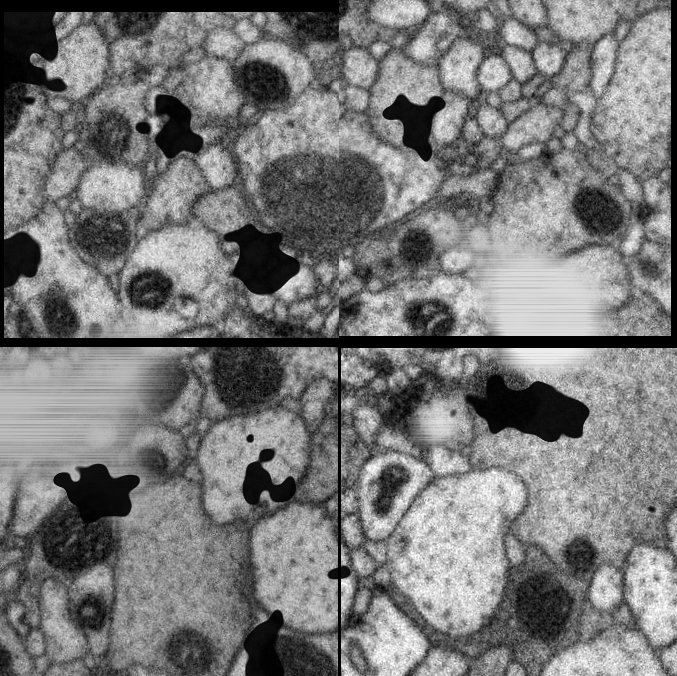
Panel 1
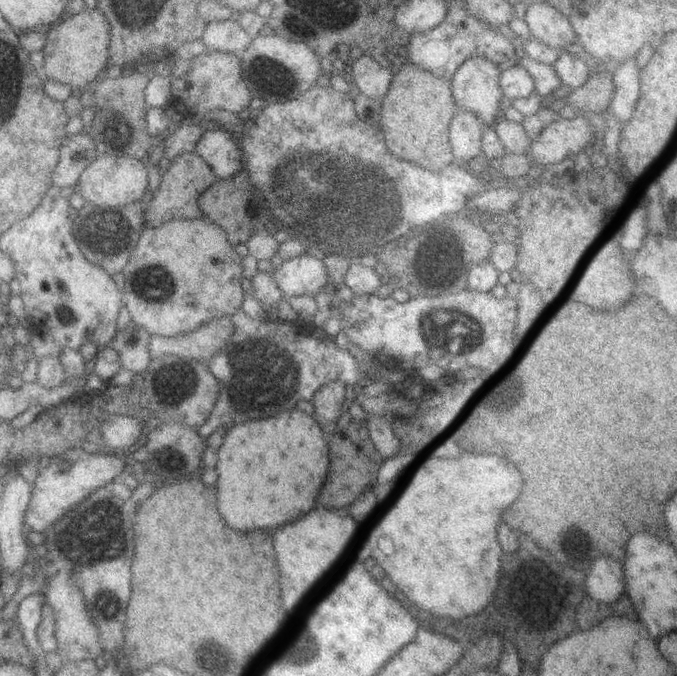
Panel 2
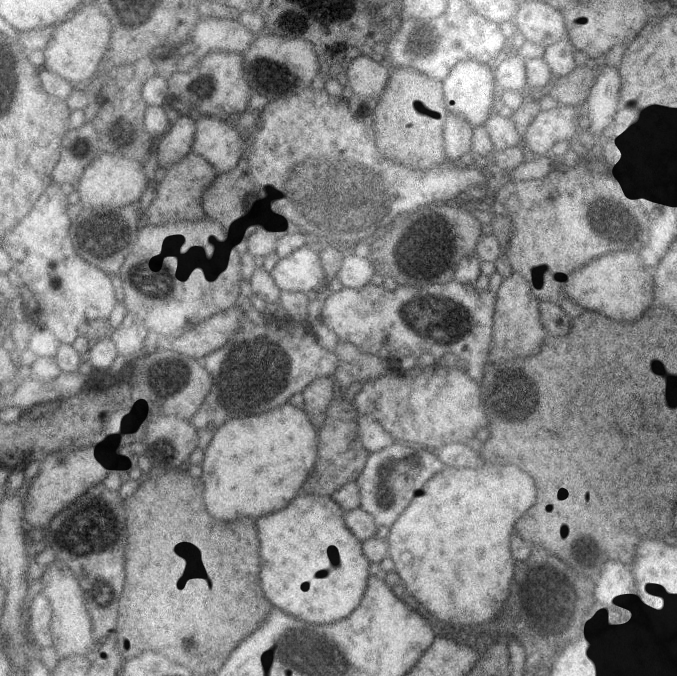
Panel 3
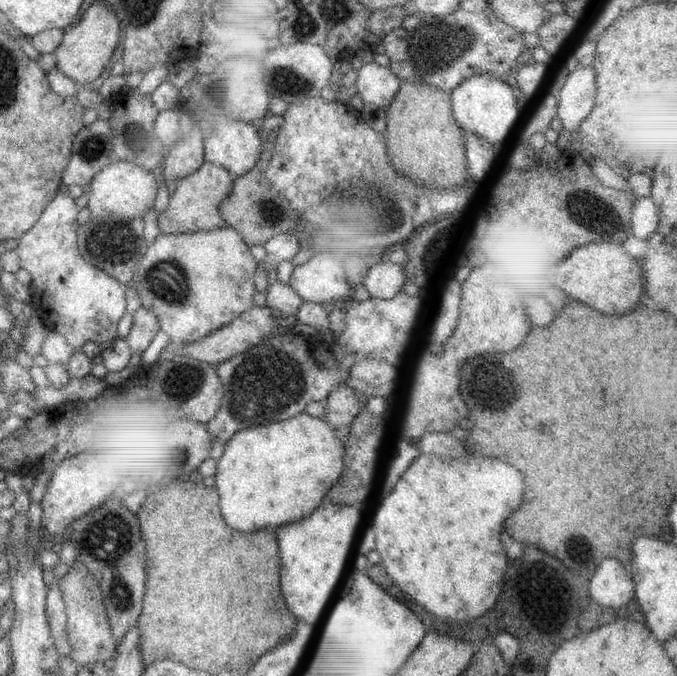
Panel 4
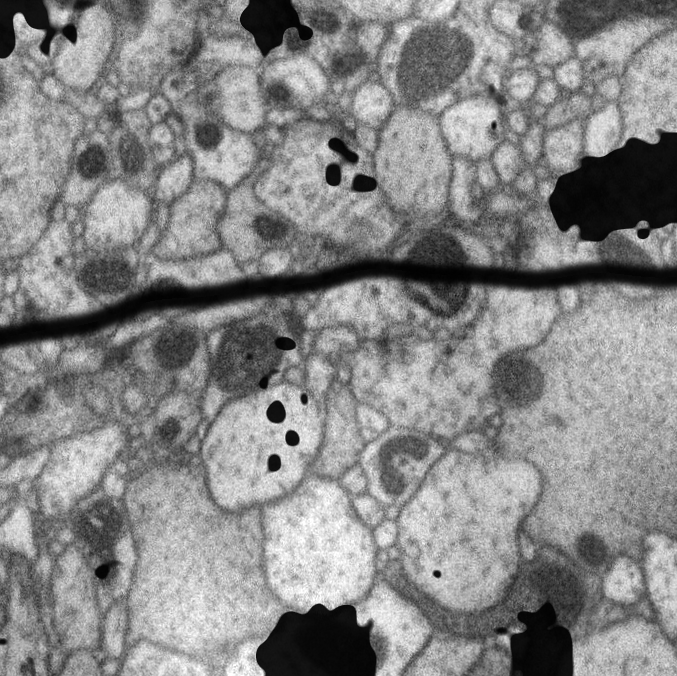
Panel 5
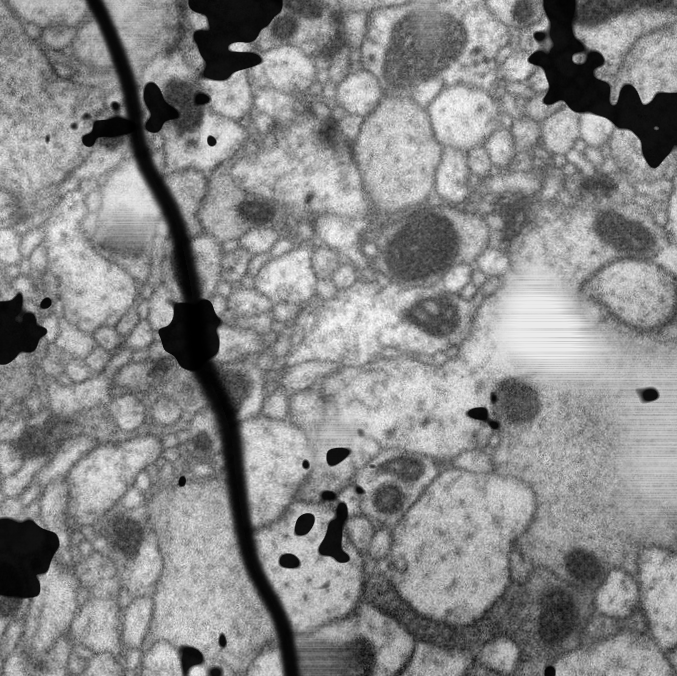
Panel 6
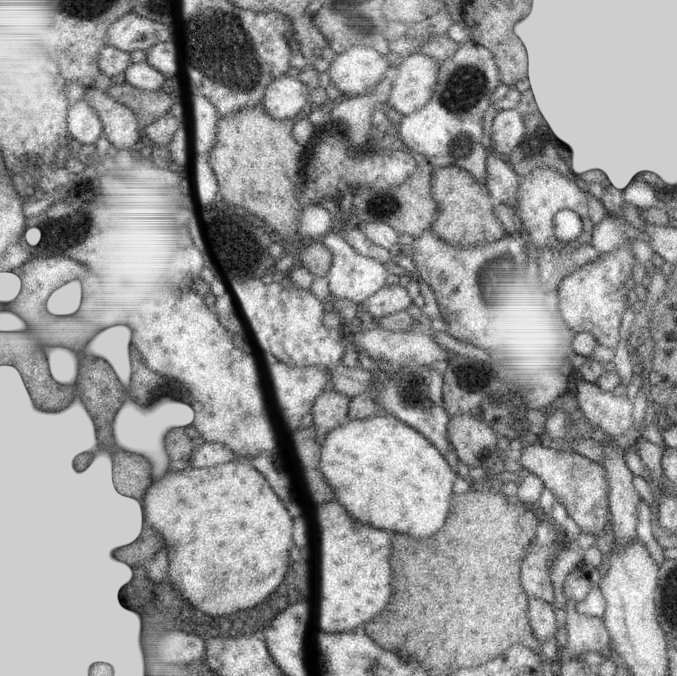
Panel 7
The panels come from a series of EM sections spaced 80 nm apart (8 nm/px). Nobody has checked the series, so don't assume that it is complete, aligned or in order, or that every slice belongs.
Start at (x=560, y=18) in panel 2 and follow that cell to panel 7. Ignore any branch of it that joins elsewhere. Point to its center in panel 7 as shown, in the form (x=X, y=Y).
(x=134, y=33)

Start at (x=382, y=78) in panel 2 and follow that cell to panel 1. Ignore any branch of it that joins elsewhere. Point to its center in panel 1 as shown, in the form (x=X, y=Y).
(x=359, y=69)

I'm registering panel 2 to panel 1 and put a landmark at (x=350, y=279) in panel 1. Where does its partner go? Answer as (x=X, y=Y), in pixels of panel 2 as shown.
(x=369, y=290)

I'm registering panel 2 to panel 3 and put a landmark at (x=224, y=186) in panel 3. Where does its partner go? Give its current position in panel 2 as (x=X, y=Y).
(x=228, y=189)

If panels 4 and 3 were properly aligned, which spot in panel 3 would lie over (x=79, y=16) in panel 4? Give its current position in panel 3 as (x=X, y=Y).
(x=72, y=13)

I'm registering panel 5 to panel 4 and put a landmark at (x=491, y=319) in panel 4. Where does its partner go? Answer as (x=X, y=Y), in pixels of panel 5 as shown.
(x=517, y=307)

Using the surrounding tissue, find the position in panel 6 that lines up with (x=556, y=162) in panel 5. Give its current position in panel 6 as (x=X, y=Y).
(x=549, y=144)

